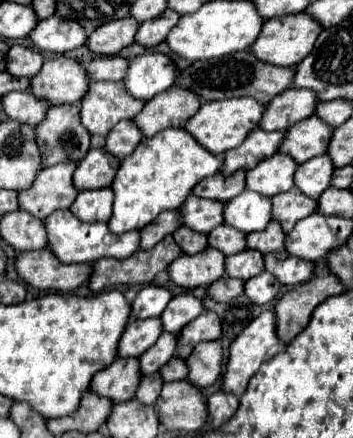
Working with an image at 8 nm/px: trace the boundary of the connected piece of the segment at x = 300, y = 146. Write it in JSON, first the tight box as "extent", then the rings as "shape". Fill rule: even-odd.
{"extent":[279,116,333,164],"shape":[[[311,116],[287,130],[279,152],[289,154],[293,160],[297,160],[297,164],[303,164],[315,156],[325,154],[331,136],[333,128],[319,116]]]}

